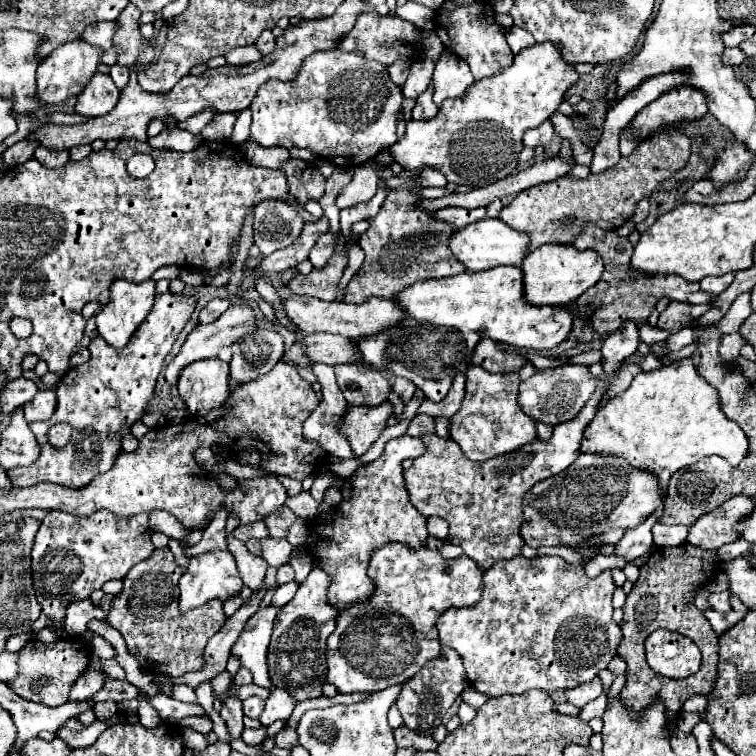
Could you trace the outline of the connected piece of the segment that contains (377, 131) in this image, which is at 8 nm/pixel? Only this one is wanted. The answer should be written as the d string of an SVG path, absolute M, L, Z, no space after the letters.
M332 49L328 53L312 53L300 67L298 75L290 83L268 81L258 89L256 99L250 105L252 111L252 141L262 147L302 147L328 159L336 167L354 169L374 159L382 149L388 149L398 141L396 125L402 111L402 87L390 81L384 65L376 61L364 61L360 53L342 53Z

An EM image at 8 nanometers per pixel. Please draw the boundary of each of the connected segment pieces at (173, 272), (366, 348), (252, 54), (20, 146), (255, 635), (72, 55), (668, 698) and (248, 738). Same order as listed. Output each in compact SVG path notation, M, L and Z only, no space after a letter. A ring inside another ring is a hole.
M168 265L168 267L160 267L154 275L152 275L152 281L160 281L160 279L178 279L178 273L180 269L174 267L174 265Z
M492 267L488 271L418 281L396 293L396 303L404 311L398 325L372 337L356 339L360 365L378 371L388 369L410 379L432 401L442 401L456 373L464 373L480 339L488 337L514 349L548 351L560 345L572 331L572 313L560 307L534 307L524 301L520 267Z
M248 45L248 47L238 47L238 49L230 51L226 55L226 59L228 59L228 65L250 65L260 59L260 53L254 45Z
M20 141L20 143L12 145L12 147L8 147L4 151L4 165L10 167L10 165L18 165L18 163L28 161L36 147L38 147L36 141Z
M272 605L260 607L242 629L238 641L232 645L232 655L254 675L254 683L260 687L272 687L266 665L266 651L272 635L272 625L280 609Z
M76 39L72 43L66 43L58 47L46 61L38 65L36 71L36 95L44 105L56 105L66 101L72 95L78 95L84 89L84 83L96 73L94 69L100 63L100 49L92 47L84 39Z
M682 543L678 547L666 547L654 553L640 567L640 579L634 583L624 605L624 619L620 623L622 641L618 645L618 657L626 661L626 685L620 691L620 699L624 701L630 713L640 715L648 705L660 699L664 703L666 719L672 721L672 719L678 719L678 715L682 713L682 705L686 699L698 693L708 695L710 689L714 687L716 667L718 667L718 635L712 629L712 625L708 625L706 617L694 605L684 603L684 595L690 589L696 589L698 585L714 579L720 573L720 565L722 561L718 559L716 551L704 551L700 547ZM660 627L668 631L678 631L690 637L698 645L702 653L702 665L698 673L684 679L668 679L664 675L650 671L646 663L644 641L652 631Z
M260 727L260 729L244 729L242 731L242 739L248 745L260 745L264 741L264 735L266 735L266 727Z

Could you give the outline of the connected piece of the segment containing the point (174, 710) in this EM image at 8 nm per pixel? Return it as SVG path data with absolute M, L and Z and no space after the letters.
M160 693L156 697L148 697L148 699L154 705L154 709L160 713L160 719L168 721L168 723L176 723L184 717L208 717L208 713L200 705L182 703L182 701L176 701L164 693Z

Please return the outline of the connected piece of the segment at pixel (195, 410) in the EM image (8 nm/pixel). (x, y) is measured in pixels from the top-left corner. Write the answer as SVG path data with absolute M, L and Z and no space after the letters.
M204 359L186 365L178 377L178 391L192 415L206 415L228 399L228 363Z

